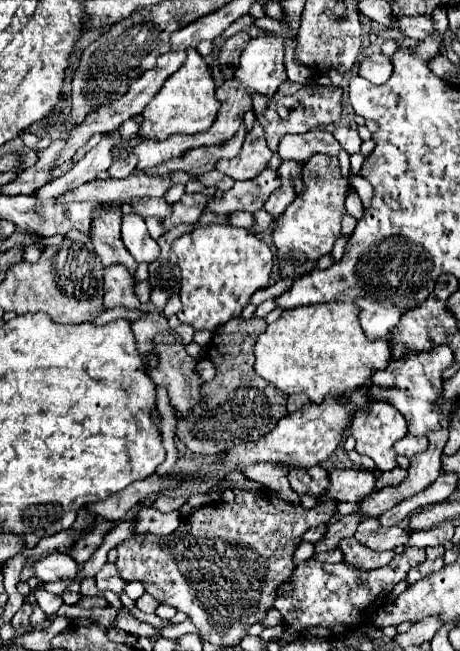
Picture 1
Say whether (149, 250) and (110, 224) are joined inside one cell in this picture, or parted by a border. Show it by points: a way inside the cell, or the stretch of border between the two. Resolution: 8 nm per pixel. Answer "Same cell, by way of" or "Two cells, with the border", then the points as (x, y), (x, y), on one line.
Two cells, with the border (123, 215), (121, 223), (122, 242), (124, 242), (128, 252), (136, 259), (136, 262), (139, 263)

